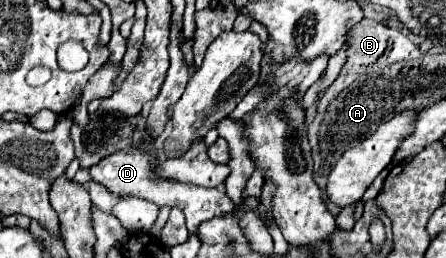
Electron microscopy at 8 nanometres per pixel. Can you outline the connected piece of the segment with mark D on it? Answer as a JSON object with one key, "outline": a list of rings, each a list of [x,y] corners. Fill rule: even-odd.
{"outline":[[[117,152],[111,156],[105,156],[99,164],[91,168],[91,178],[95,182],[105,184],[111,192],[127,196],[139,196],[155,202],[157,206],[177,206],[183,210],[187,228],[191,234],[197,232],[197,224],[211,220],[215,216],[223,216],[233,212],[233,200],[225,194],[225,188],[203,188],[203,186],[189,186],[189,184],[177,184],[177,182],[167,182],[161,180],[153,174],[153,160],[155,156],[145,156],[145,152]]]}

